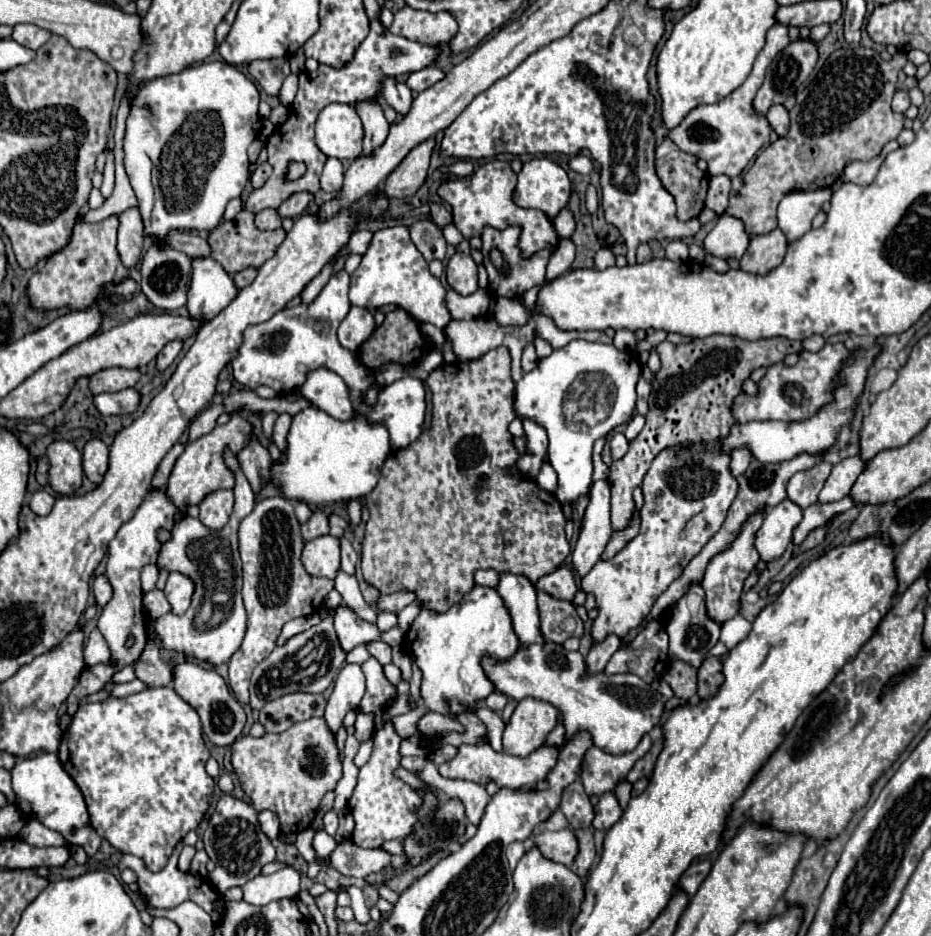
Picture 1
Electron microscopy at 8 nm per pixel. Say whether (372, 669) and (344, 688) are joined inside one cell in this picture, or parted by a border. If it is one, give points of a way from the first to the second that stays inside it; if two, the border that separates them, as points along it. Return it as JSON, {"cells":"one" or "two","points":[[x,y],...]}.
{"cells":"two","points":[[358,710],[359,703],[362,701],[366,689],[365,676],[362,672],[361,665]]}

